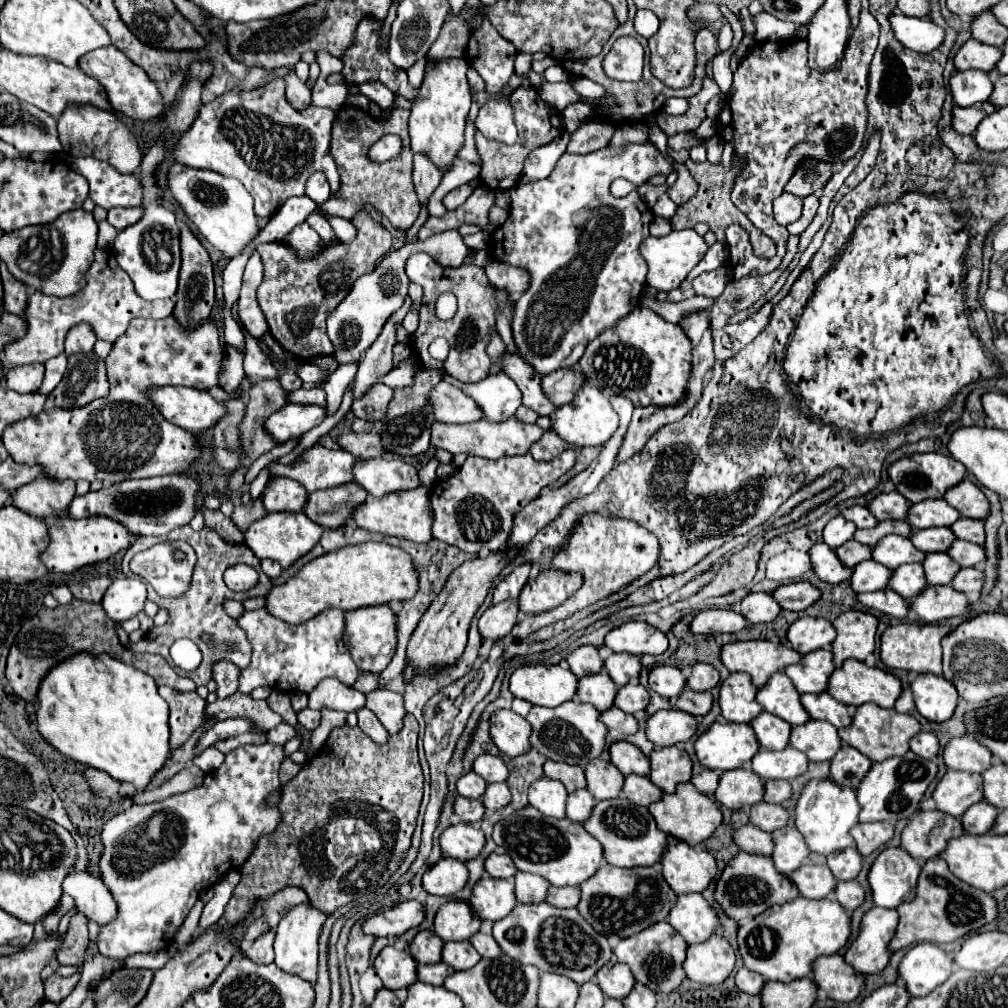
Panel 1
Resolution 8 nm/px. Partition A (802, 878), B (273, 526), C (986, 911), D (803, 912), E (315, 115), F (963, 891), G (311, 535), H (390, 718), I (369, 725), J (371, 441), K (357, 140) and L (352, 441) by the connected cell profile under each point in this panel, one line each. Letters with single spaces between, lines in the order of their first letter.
A
B G
C F
D
E
H
I
J L
K

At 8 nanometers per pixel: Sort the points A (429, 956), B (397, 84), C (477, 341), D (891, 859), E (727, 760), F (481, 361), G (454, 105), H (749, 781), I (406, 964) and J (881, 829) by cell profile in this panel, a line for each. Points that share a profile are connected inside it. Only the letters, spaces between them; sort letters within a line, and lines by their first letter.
A
B
C F
D
E
G
H
I
J

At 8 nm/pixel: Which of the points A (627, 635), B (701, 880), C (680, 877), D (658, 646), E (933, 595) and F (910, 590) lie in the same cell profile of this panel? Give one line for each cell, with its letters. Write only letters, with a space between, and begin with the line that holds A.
A D
B C
E
F

